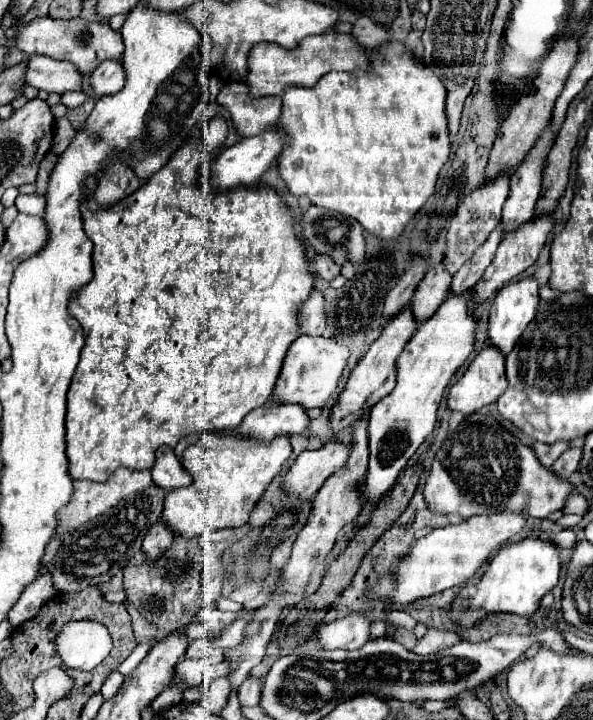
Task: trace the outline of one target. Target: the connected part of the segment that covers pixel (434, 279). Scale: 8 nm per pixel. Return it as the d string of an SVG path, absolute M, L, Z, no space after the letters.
M443 261L437 267L433 267L433 271L425 273L423 281L419 283L419 287L411 299L413 315L419 321L429 319L437 311L437 307L447 299L451 279L453 279L453 275L447 271Z

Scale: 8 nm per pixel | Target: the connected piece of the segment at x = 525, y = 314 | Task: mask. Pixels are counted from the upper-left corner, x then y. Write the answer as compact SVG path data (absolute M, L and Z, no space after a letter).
M525 277L515 283L509 283L497 293L497 297L491 305L491 313L489 313L489 341L497 349L501 349L503 355L507 355L515 347L521 333L533 321L537 307L539 307L539 301L541 301L539 299L539 281L535 277Z

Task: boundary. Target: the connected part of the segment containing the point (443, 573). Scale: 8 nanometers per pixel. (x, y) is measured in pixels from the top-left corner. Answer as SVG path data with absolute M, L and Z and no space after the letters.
M525 511L495 513L495 515L469 517L459 525L433 529L429 535L417 539L413 551L401 561L393 579L385 577L379 585L371 587L367 593L381 599L389 597L393 603L405 605L415 599L441 593L449 587L461 587L479 571L479 567L489 559L493 551L505 545L515 533L523 531L527 519L529 515L525 515Z

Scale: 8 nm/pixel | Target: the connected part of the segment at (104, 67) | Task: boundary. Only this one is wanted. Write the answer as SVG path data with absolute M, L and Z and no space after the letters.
M113 59L101 63L97 71L91 73L91 87L99 95L113 95L121 91L125 85L125 67L121 61L113 63Z

